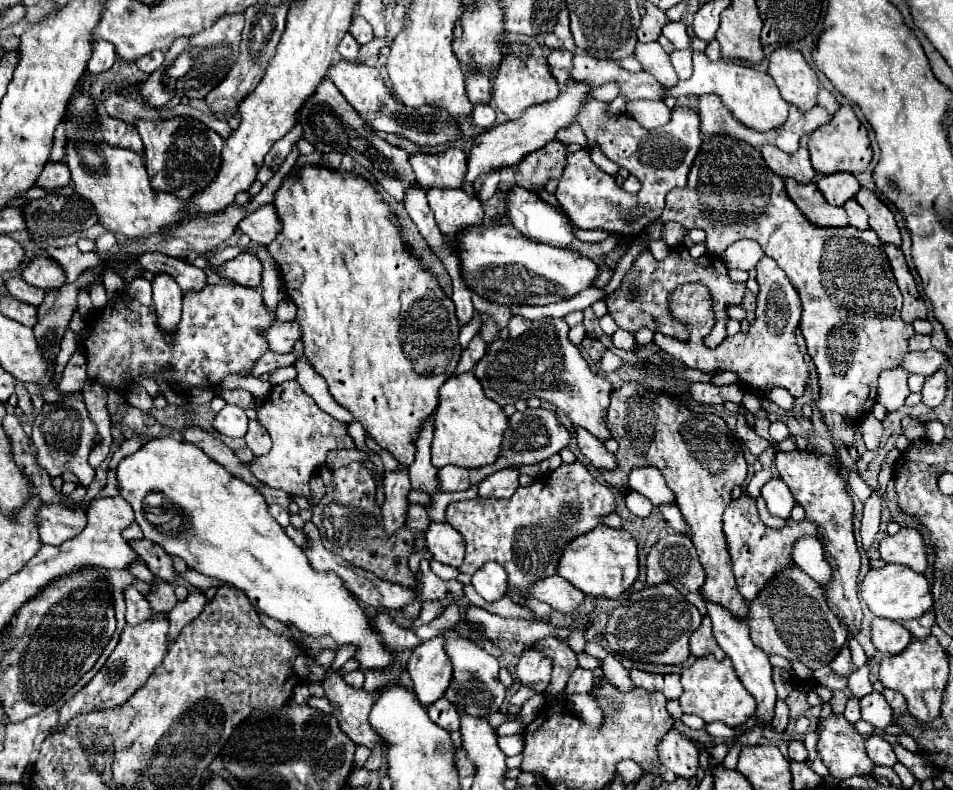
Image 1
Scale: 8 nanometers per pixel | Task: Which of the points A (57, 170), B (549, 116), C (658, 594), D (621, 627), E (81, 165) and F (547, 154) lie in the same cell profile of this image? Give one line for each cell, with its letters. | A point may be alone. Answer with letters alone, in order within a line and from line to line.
A
B
C D
E
F

